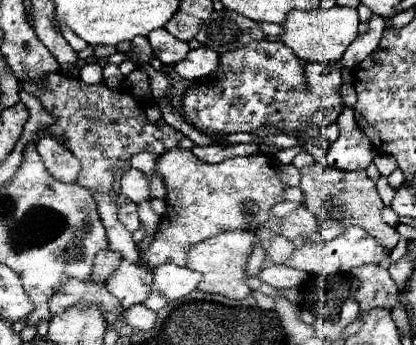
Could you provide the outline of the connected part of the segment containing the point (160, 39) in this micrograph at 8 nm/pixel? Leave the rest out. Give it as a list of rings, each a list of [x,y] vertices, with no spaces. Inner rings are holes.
[[[155,29],[153,33],[147,35],[153,51],[155,51],[155,57],[163,63],[163,65],[173,65],[177,61],[181,61],[187,51],[189,51],[189,45],[185,41],[177,41],[169,31],[165,29]]]

